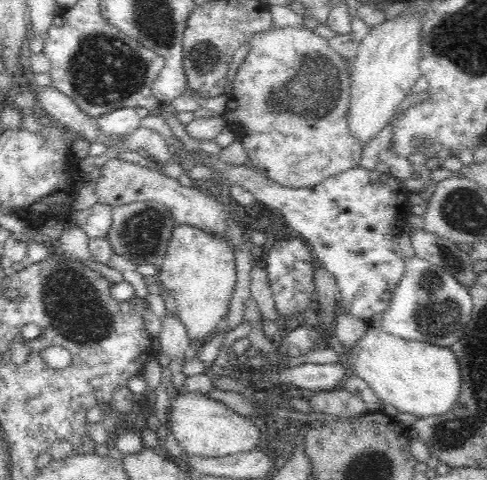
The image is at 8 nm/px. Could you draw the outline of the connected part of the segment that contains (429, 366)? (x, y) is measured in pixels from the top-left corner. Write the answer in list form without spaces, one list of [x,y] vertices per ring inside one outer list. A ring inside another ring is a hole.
[[[369,322],[366,332],[362,334],[362,340],[350,349],[350,353],[342,356],[342,361],[348,366],[351,375],[358,375],[370,385],[383,406],[395,406],[400,412],[414,414],[417,418],[428,418],[450,412],[460,398],[462,374],[451,347],[439,347],[418,340],[398,338],[382,330],[380,324]]]

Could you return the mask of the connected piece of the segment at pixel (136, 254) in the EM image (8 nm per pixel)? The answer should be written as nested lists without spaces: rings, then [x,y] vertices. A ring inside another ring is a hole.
[[[134,202],[124,206],[114,206],[111,209],[111,225],[107,232],[107,239],[113,252],[123,256],[126,260],[133,262],[137,267],[140,264],[152,264],[156,268],[162,266],[166,249],[177,222],[166,206],[159,202]]]

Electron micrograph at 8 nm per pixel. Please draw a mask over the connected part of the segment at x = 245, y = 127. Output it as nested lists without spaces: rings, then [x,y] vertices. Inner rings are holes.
[[[305,26],[272,28],[250,38],[248,54],[233,82],[224,117],[258,173],[280,186],[305,189],[360,167],[363,147],[350,134],[348,122],[351,71],[325,38]]]

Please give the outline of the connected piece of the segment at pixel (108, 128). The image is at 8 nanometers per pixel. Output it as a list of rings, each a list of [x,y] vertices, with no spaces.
[[[122,108],[100,116],[96,123],[99,131],[105,136],[128,138],[141,127],[141,118],[136,114],[135,108]]]

